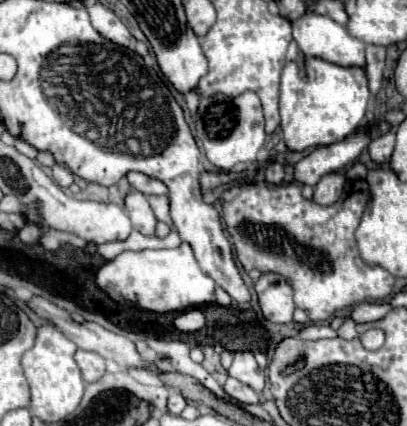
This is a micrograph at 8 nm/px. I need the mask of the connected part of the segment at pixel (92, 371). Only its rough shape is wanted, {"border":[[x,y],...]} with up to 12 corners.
{"border":[[76,352],[82,378],[92,384],[106,372],[106,360],[96,352]]}

